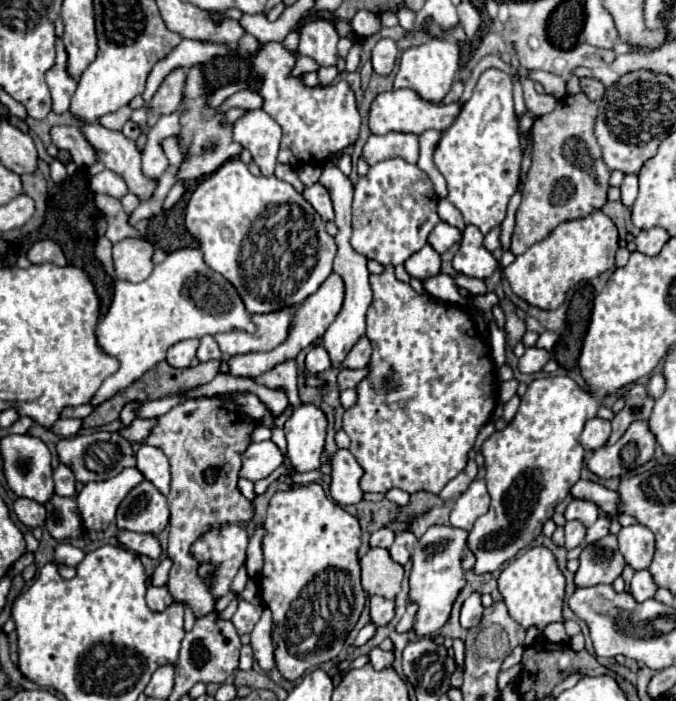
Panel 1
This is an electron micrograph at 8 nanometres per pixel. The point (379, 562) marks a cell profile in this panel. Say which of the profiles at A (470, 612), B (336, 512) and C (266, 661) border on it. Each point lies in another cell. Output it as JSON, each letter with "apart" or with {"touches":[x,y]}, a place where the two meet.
{"A":"apart","B":{"touches":[360,577]},"C":"apart"}

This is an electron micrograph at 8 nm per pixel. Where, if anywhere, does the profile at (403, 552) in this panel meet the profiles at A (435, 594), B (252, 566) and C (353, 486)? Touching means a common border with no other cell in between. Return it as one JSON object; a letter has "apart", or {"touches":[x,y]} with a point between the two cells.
{"A":{"touches":[413,548]},"B":"apart","C":"apart"}

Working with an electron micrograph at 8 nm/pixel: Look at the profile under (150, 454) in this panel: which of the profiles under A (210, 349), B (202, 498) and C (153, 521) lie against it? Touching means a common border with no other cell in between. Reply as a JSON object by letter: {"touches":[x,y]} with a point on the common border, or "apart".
{"A":"apart","B":{"touches":[168,463]},"C":{"touches":[156,487]}}

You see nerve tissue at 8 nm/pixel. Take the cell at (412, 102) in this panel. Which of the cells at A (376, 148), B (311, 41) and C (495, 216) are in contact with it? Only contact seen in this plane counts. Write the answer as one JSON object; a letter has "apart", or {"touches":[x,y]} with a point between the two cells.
{"A":{"touches":[394,131]},"B":"apart","C":{"touches":[453,121]}}

